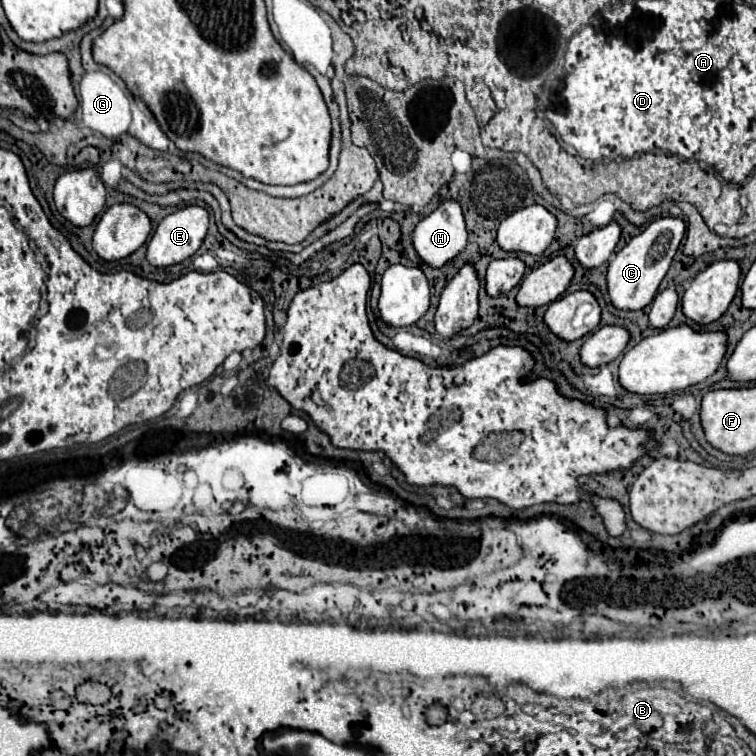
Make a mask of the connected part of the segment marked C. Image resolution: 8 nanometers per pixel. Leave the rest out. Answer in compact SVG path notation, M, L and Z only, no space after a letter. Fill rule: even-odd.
M674 216L658 218L650 222L642 234L634 236L618 254L614 254L606 272L608 298L614 308L642 310L654 300L658 286L666 276L670 262L680 246L680 240L684 238L684 230L686 230L686 224L680 218L674 218Z

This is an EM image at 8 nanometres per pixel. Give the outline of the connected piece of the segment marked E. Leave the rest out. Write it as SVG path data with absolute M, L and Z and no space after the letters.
M184 206L176 212L172 212L170 216L166 216L158 228L154 230L152 240L148 242L148 250L146 250L146 258L152 266L172 266L172 264L180 264L186 258L190 258L204 242L208 232L208 212L200 206Z

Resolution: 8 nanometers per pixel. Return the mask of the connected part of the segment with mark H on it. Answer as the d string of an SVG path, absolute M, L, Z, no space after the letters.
M452 200L440 202L430 216L418 222L412 234L418 256L430 268L440 268L452 262L466 248L466 238L468 232L460 204Z

